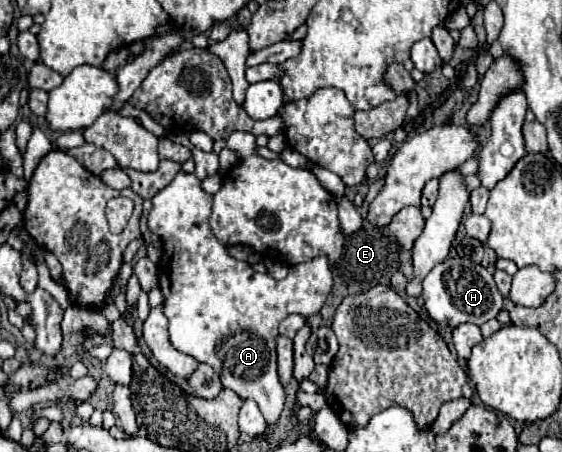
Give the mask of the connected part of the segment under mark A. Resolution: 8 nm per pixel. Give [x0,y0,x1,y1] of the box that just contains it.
[148,172,332,426]

